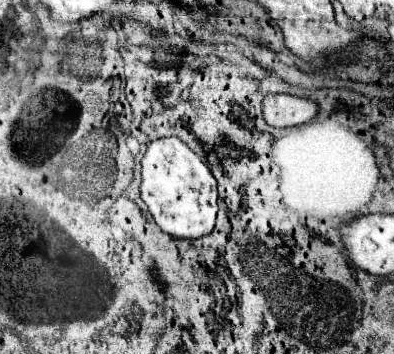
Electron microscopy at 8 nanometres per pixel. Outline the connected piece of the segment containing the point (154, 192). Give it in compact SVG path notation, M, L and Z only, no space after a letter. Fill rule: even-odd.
M163 137L153 141L141 165L141 199L165 233L179 239L197 239L213 231L217 215L217 181L209 167L181 139Z

